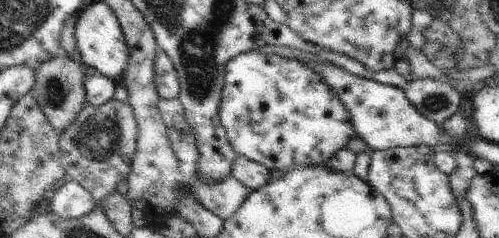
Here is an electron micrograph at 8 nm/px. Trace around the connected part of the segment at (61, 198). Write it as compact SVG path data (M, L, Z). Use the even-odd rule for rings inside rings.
M71 180L49 194L49 211L66 220L89 215L96 203L82 181Z

